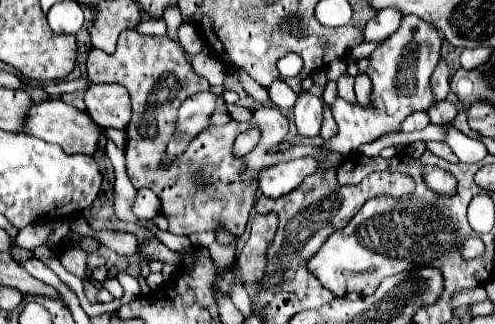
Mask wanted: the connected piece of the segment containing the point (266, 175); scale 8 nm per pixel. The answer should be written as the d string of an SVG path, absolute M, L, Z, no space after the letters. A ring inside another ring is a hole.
M302 156L292 162L274 164L260 172L260 190L268 198L280 198L290 190L298 188L306 176L318 172L318 158Z

